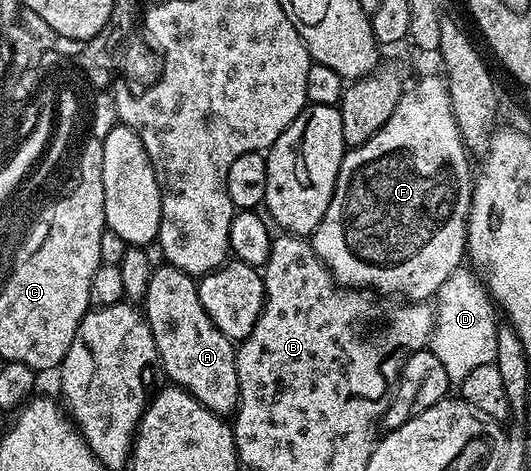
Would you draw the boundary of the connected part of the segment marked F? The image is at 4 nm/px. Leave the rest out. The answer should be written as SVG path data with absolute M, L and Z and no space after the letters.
M440 75L425 76L414 88L406 87L395 114L367 142L346 151L331 206L327 206L327 214L323 214L311 237L315 254L329 267L333 279L347 288L376 290L409 302L436 297L447 276L462 267L467 256L465 239L475 179L469 162L471 155L456 125L446 81Z

